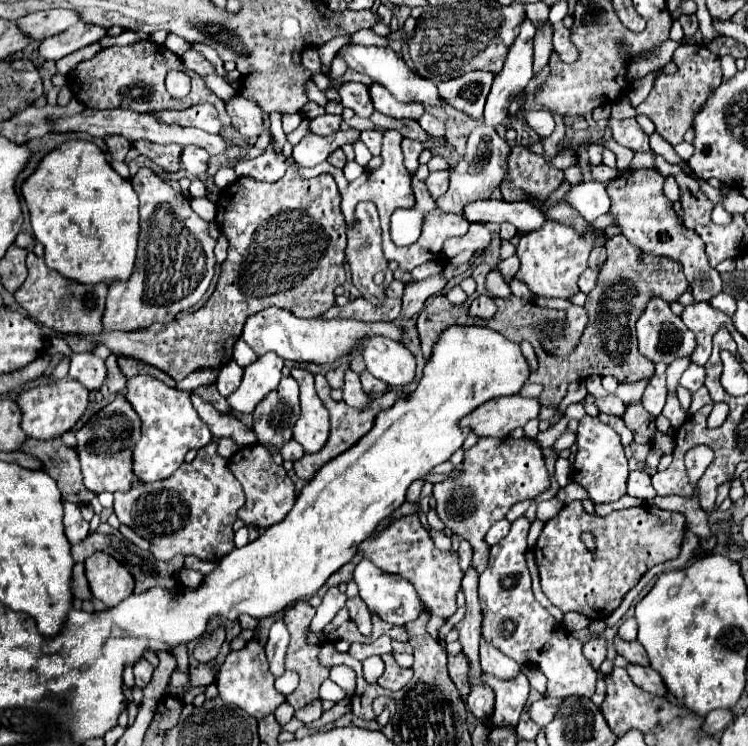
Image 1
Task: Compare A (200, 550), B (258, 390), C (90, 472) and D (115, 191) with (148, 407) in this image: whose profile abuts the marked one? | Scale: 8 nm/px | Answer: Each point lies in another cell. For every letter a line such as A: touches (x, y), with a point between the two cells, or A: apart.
A: touches (160, 480)
B: apart
C: touches (137, 438)
D: apart

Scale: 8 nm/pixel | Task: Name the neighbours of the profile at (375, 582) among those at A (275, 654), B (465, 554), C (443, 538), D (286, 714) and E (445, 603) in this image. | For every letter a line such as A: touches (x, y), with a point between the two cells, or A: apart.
A: apart
B: apart
C: apart
D: apart
E: touches (401, 577)

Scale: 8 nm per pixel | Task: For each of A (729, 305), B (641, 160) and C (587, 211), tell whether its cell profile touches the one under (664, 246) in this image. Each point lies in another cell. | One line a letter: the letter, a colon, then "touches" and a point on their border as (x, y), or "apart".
A: touches (715, 296)
B: touches (644, 169)
C: touches (610, 199)

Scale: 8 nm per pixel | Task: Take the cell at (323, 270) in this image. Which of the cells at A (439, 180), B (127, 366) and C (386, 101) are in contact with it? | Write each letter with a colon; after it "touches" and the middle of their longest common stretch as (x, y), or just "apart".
A: apart
B: touches (130, 356)
C: apart

